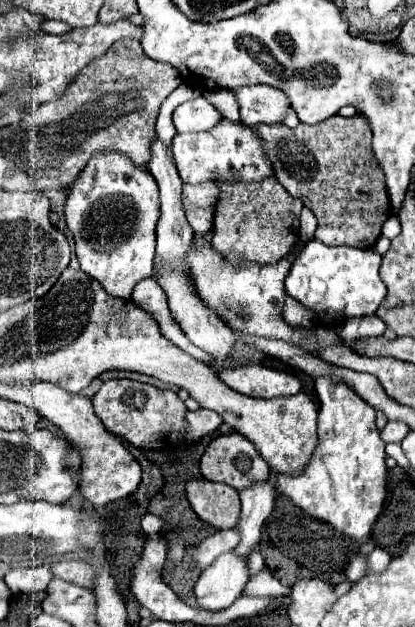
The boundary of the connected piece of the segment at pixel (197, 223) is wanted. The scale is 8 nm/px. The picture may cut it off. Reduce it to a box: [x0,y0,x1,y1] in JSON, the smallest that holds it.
[182,182,220,236]

